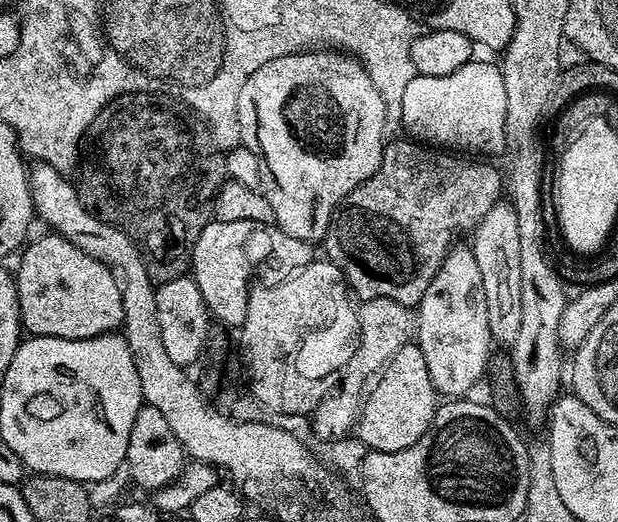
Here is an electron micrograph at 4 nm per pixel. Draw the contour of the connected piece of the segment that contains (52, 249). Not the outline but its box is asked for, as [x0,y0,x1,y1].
[16,235,124,340]

